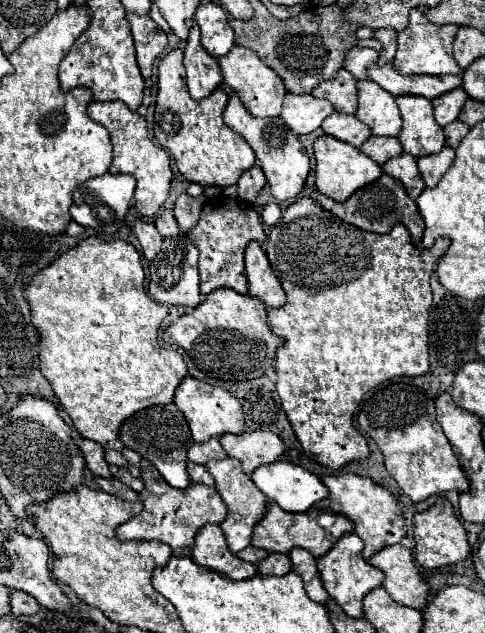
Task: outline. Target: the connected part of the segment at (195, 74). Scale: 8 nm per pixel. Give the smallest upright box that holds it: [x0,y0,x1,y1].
[184,18,222,100]

